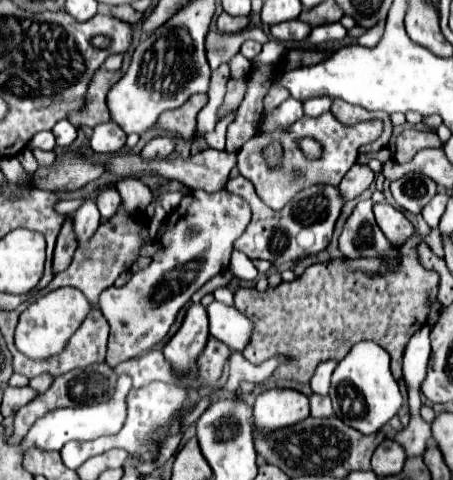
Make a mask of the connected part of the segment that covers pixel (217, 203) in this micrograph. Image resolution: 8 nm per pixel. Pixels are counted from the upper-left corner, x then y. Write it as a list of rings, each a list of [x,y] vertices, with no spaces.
[[[191,190],[181,200],[181,204],[173,212],[169,212],[169,228],[161,238],[163,250],[153,256],[153,262],[147,268],[133,274],[131,280],[125,286],[121,286],[127,290],[123,290],[125,292],[123,296],[119,294],[119,302],[115,300],[115,294],[111,294],[113,290],[119,292],[119,288],[115,288],[115,286],[107,288],[99,298],[99,306],[103,310],[103,316],[107,318],[107,322],[111,326],[109,350],[107,350],[107,364],[111,368],[115,368],[119,362],[143,356],[145,352],[153,350],[155,344],[159,344],[169,334],[179,310],[191,300],[191,296],[199,288],[203,288],[213,276],[227,270],[229,256],[233,252],[233,242],[235,242],[235,238],[239,238],[243,234],[249,220],[251,220],[251,208],[249,208],[247,200],[237,194],[229,194],[229,192],[209,194],[205,190]]]

